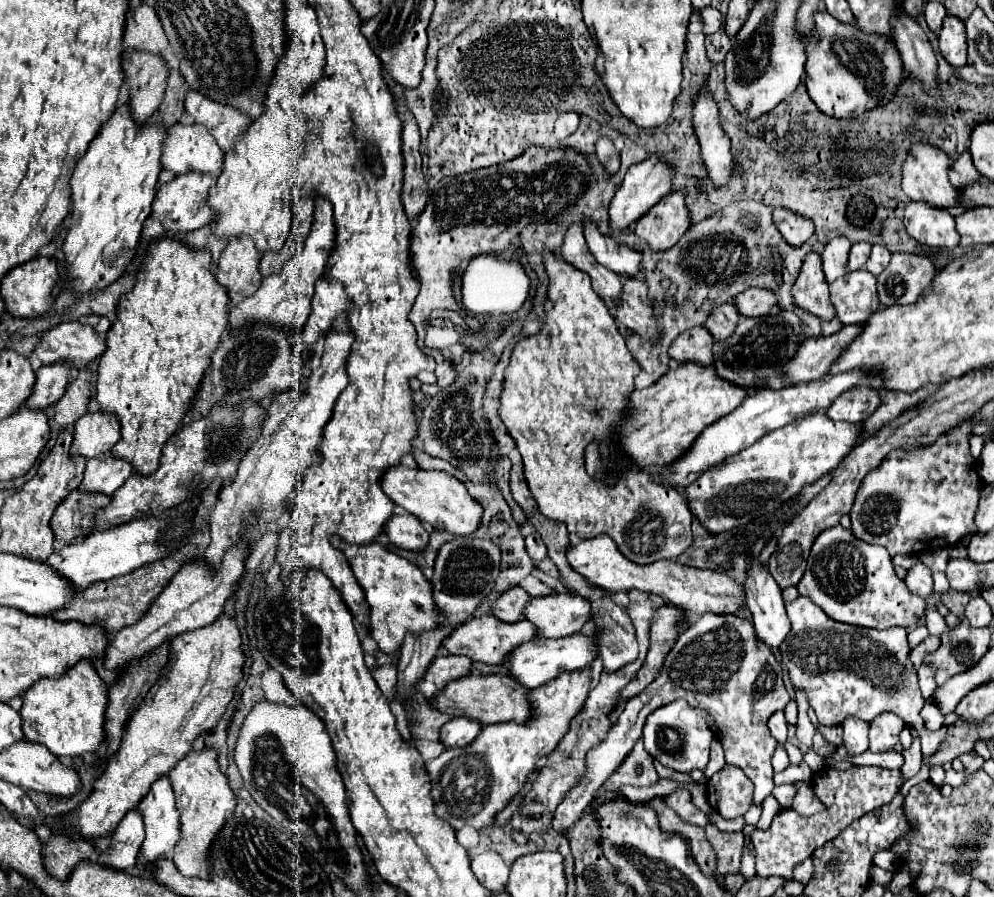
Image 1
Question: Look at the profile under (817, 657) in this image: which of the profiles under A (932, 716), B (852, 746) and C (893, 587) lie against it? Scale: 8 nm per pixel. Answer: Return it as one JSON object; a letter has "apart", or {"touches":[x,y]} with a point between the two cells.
{"A":{"touches":[923,719]},"B":{"touches":[855,717]},"C":{"touches":[847,622]}}

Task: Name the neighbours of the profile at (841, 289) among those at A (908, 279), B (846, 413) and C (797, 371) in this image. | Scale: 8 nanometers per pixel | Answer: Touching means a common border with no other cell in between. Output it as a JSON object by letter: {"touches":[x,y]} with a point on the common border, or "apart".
{"A":{"touches":[877,292]},"B":"apart","C":{"touches":[854,323]}}

